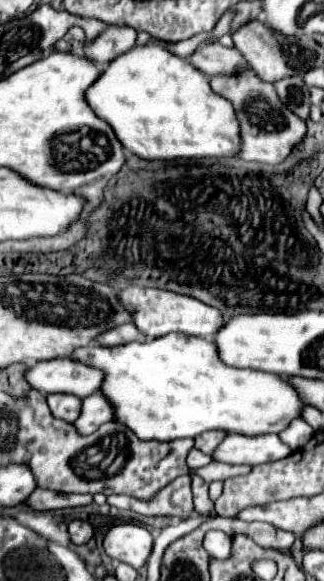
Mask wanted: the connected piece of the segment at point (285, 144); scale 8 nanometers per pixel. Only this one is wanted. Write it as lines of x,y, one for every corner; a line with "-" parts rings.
243,71
239,75
217,75
211,77
211,87
215,93
223,95
229,99
237,111
237,119
241,123
241,139
243,139
243,149
239,157
243,161
257,161
257,163
267,163
267,165
277,165
283,163
293,147
301,143
301,139
307,133
307,123
301,121
293,111
289,111
279,99
277,91
271,83
261,81
253,71

